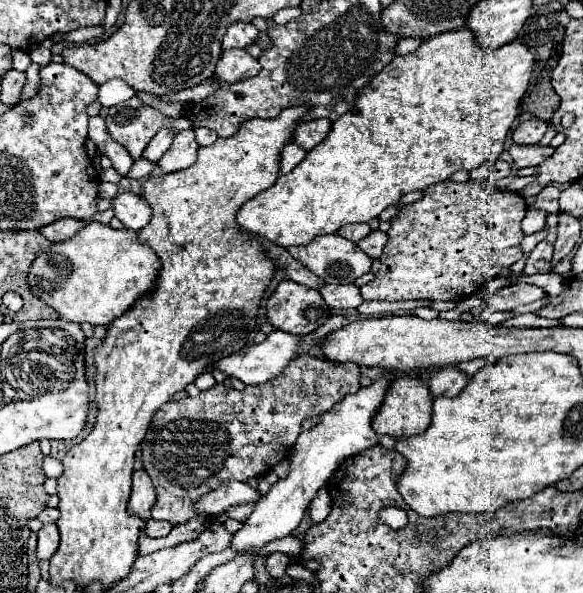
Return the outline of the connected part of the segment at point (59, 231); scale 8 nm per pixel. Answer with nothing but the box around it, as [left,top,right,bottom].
[41,218,85,242]

